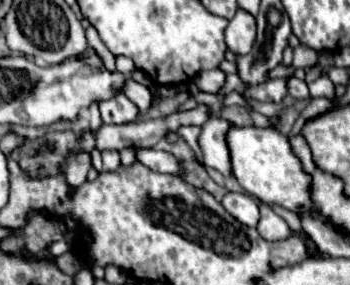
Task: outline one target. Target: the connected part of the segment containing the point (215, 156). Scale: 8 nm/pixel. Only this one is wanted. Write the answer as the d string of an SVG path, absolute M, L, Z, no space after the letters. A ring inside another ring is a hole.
M213 116L203 124L199 144L203 150L203 160L205 166L219 170L223 176L231 176L231 154L227 152L227 128L233 124L225 118Z

